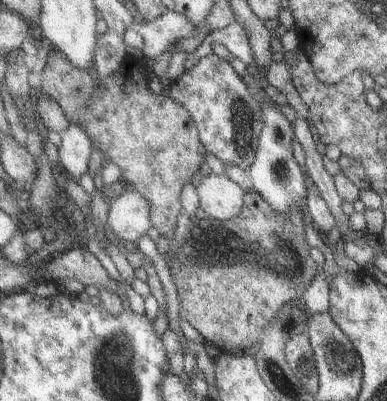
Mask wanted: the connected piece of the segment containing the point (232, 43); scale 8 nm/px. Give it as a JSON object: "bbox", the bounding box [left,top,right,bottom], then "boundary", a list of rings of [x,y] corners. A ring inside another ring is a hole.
{"bbox":[208,23,253,64],"boundary":[[[232,23],[223,29],[218,29],[208,35],[208,38],[214,43],[220,43],[222,47],[226,47],[234,57],[238,57],[245,64],[253,64],[252,50],[248,43],[248,33],[244,29],[244,25],[240,23]]]}

